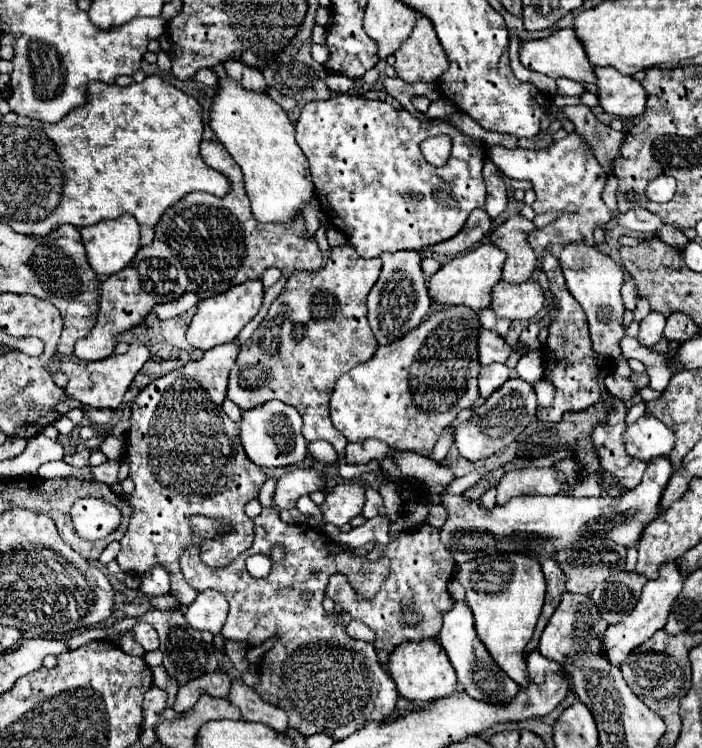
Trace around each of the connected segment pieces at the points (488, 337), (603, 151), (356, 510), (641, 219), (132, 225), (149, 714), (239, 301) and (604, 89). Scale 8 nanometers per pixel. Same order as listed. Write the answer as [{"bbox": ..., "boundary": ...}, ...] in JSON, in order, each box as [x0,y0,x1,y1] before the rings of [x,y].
[{"bbox":[479,329,511,365],"boundary":[[[479,329],[479,363],[481,365],[489,365],[495,361],[505,363],[509,353],[511,353],[511,347],[505,343],[505,339],[495,335],[493,331]]]},{"bbox":[565,105,623,175],"boundary":[[[575,105],[575,107],[565,107],[565,115],[569,115],[571,123],[575,125],[575,131],[581,135],[583,143],[593,151],[595,159],[603,167],[605,175],[613,173],[615,159],[621,151],[623,145],[623,131],[615,131],[609,125],[603,125],[589,107],[585,105]]]},{"bbox":[321,483,365,527],"boundary":[[[339,483],[325,495],[325,503],[321,505],[323,517],[327,523],[337,527],[349,523],[363,511],[365,505],[365,487],[359,483]]]},{"bbox":[613,207,663,235],"boundary":[[[633,207],[633,209],[629,209],[627,213],[617,215],[617,217],[613,219],[613,223],[623,225],[623,227],[627,227],[627,229],[631,229],[631,231],[649,233],[649,235],[653,235],[653,233],[663,225],[663,221],[659,221],[659,215],[655,215],[655,213],[647,211],[647,209],[641,209],[641,207],[637,207],[637,209]]]},{"bbox":[81,215,139,275],"boundary":[[[121,215],[117,219],[99,221],[91,227],[81,227],[81,239],[87,251],[87,261],[97,275],[111,275],[119,273],[127,263],[135,257],[139,249],[139,223],[131,215]]]},{"bbox":[143,687,167,729],"boundary":[[[151,687],[143,699],[143,729],[155,727],[161,721],[161,713],[165,709],[167,693],[159,687]]]},{"bbox":[187,279,263,351],"boundary":[[[259,279],[241,283],[239,287],[231,287],[231,291],[225,291],[223,295],[215,295],[211,299],[201,301],[187,329],[187,343],[201,351],[209,351],[217,345],[233,341],[239,335],[239,331],[257,315],[261,303],[263,303],[263,285]]]},{"bbox":[595,67,647,119],"boundary":[[[595,67],[595,73],[599,77],[599,103],[605,113],[625,119],[645,111],[647,93],[643,91],[641,81],[619,73],[615,67]]]}]

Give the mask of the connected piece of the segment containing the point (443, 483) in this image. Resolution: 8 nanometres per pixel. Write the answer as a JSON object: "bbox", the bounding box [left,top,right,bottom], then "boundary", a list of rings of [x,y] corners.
{"bbox":[391,451,455,493],"boundary":[[[393,451],[391,459],[405,479],[425,483],[425,493],[441,493],[455,479],[455,475],[441,463],[411,451]]]}

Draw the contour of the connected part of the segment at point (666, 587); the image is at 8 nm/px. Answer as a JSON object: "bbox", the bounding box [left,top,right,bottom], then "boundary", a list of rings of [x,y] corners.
{"bbox":[601,561,685,665],"boundary":[[[677,561],[663,563],[659,567],[659,579],[647,581],[647,585],[643,587],[643,593],[641,593],[637,607],[621,623],[609,625],[609,629],[601,635],[601,641],[603,641],[603,651],[607,653],[607,657],[613,665],[621,665],[625,661],[625,657],[635,647],[645,643],[655,631],[663,629],[663,623],[667,623],[667,615],[671,613],[671,607],[675,605],[675,599],[679,597],[679,591],[683,589],[683,579],[685,579],[685,575],[679,571]]]}

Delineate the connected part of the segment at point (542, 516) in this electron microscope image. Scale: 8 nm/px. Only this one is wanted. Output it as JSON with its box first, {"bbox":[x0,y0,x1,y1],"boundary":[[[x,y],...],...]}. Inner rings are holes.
{"bbox":[441,457,673,561],"boundary":[[[655,457],[651,459],[651,463],[647,463],[643,481],[635,489],[627,491],[623,497],[525,495],[515,497],[507,505],[495,507],[491,511],[481,509],[477,501],[469,501],[463,495],[445,495],[443,505],[449,511],[449,519],[441,527],[441,541],[449,551],[465,551],[467,561],[479,559],[491,551],[509,551],[531,557],[541,557],[545,553],[543,557],[553,557],[555,551],[563,551],[563,547],[577,543],[587,533],[601,533],[619,545],[633,547],[641,539],[645,525],[659,517],[663,489],[669,483],[671,475],[673,467],[669,465],[669,459]],[[493,535],[509,537],[509,543],[499,543],[493,539]]]}

